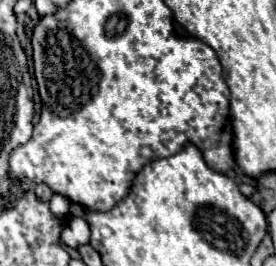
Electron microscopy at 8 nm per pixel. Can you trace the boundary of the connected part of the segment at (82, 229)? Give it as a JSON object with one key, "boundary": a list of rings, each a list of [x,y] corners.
{"boundary":[[[72,218],[64,230],[62,230],[62,242],[70,248],[80,248],[84,244],[90,244],[90,230],[88,230],[88,224],[86,220],[82,218]]]}

